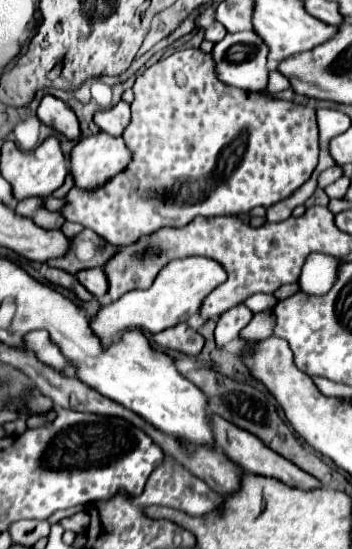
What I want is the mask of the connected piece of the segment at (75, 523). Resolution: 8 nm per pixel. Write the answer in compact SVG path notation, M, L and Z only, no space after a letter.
M79 512L79 514L73 514L69 518L63 518L59 520L59 524L65 528L65 530L73 530L73 532L85 532L87 526L89 526L89 516L85 512Z

